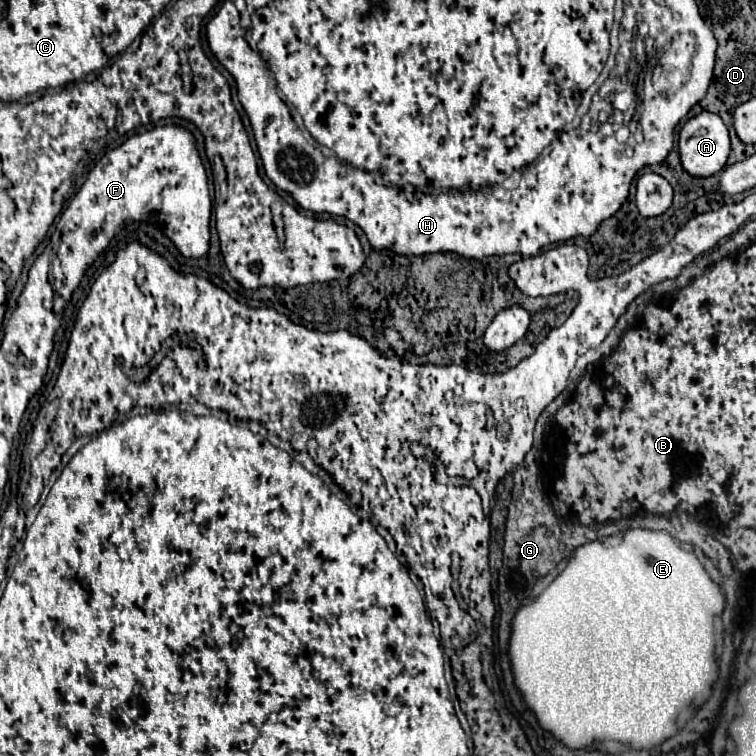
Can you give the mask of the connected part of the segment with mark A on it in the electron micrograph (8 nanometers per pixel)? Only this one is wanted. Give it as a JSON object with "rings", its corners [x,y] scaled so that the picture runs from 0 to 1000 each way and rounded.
{"rings":[[[930,146],[927,151],[911,156],[903,164],[903,169],[898,172],[901,217],[914,233],[943,233],[946,228],[951,228],[962,214],[964,198],[967,198],[967,190],[964,190],[962,167],[956,164],[956,159],[948,151],[943,151],[938,146]]]}

